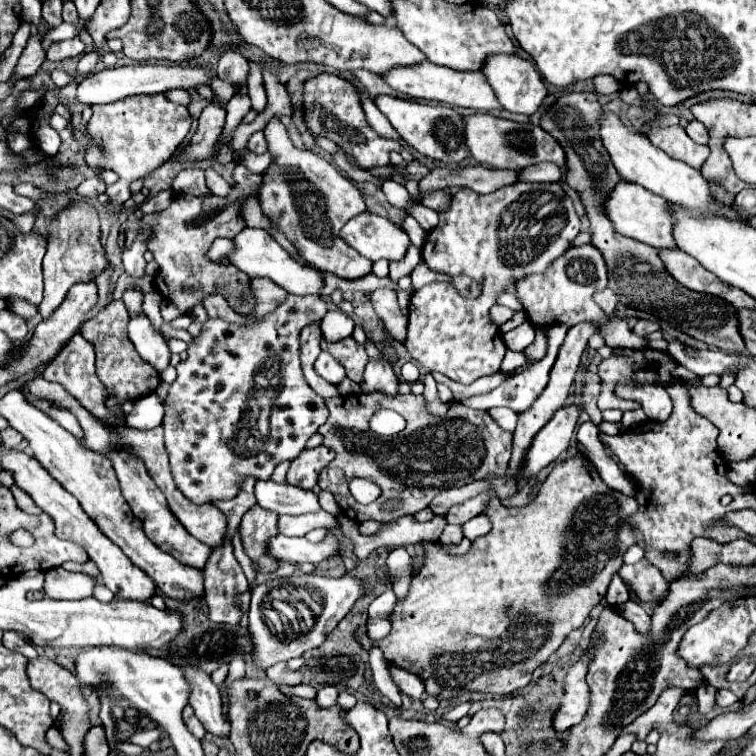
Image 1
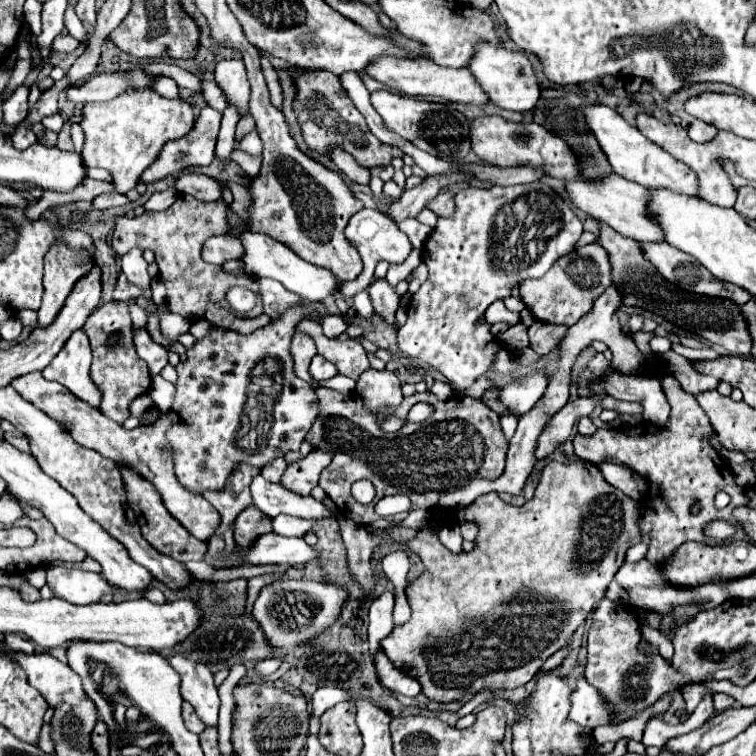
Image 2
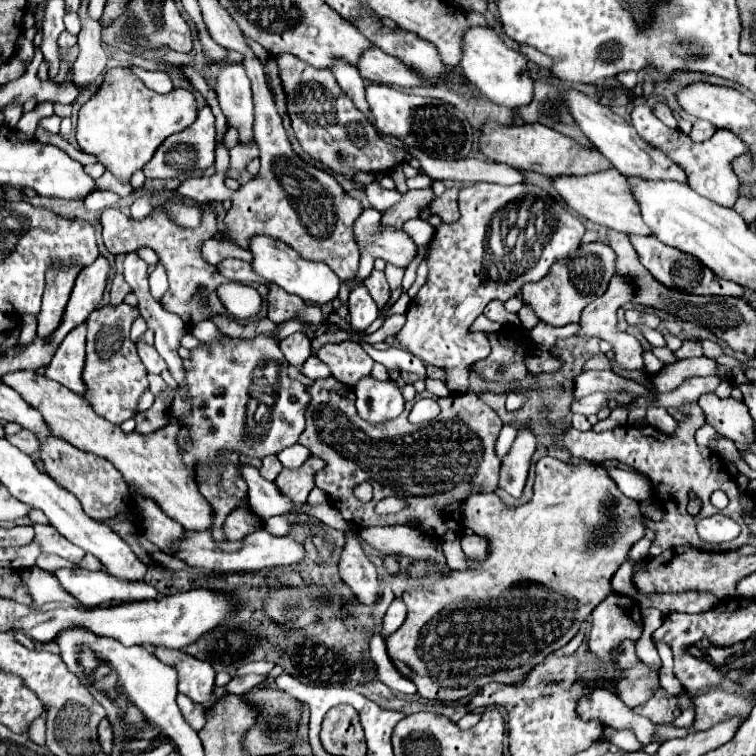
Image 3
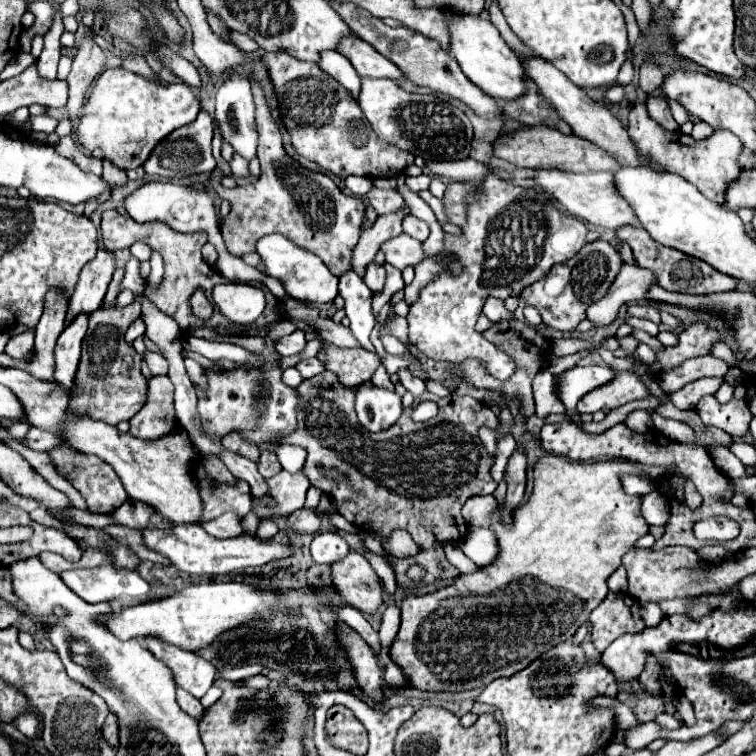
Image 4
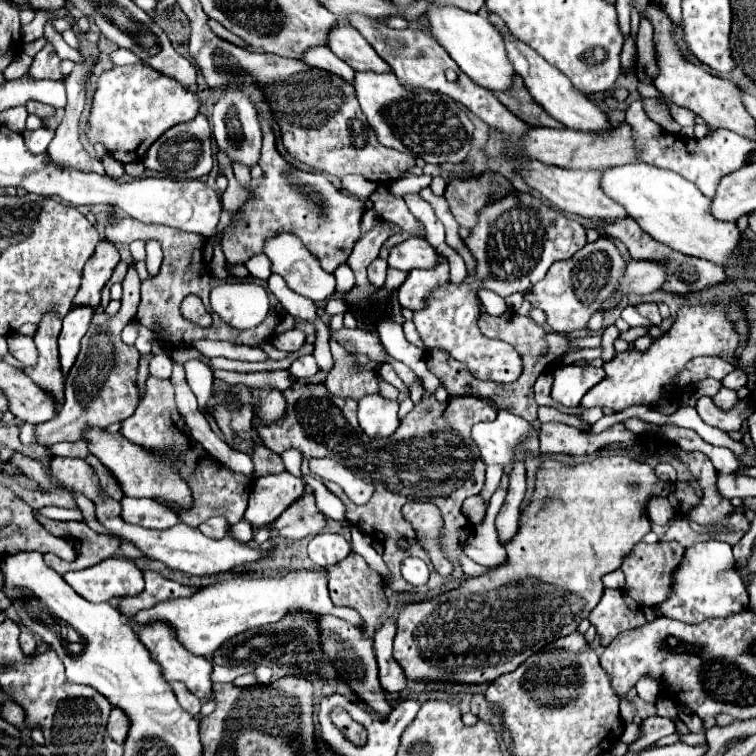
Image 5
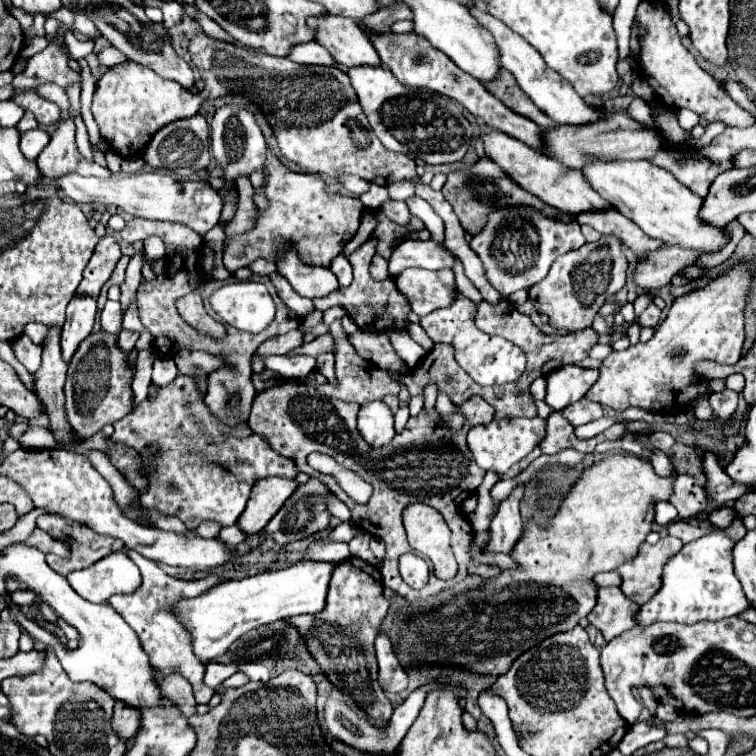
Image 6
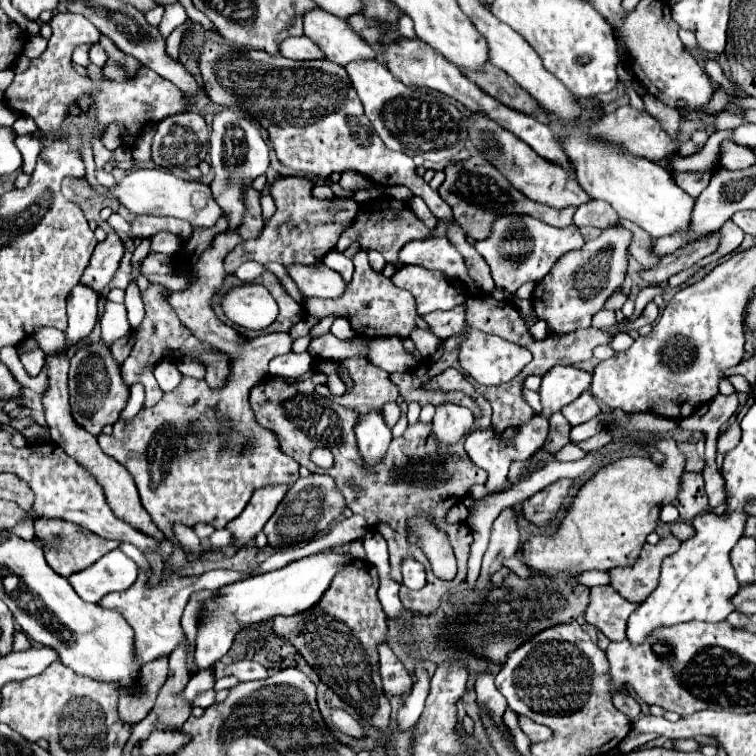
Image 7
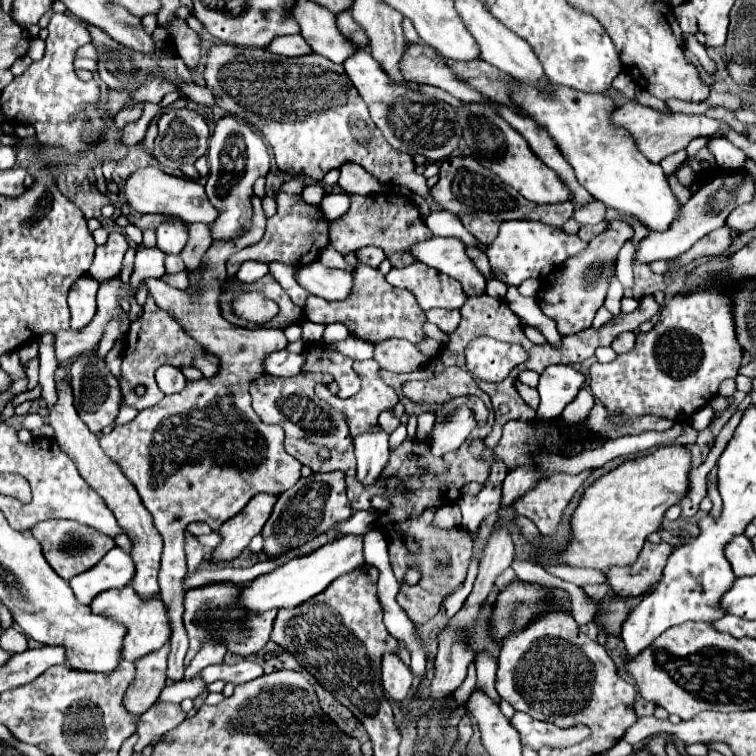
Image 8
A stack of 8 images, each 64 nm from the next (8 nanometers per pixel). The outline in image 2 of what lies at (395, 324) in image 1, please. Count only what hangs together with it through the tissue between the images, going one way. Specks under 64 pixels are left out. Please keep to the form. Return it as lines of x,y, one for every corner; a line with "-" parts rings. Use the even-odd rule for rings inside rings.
376,278
368,286
368,294
370,294
370,300
374,304
376,314
382,316
388,324
394,324
394,314
400,306
400,298
394,292
394,288
386,282
386,278

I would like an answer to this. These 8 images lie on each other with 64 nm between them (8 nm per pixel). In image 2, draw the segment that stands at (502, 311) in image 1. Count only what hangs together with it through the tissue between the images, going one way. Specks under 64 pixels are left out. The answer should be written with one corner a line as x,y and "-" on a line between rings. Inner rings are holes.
502,300
492,302
492,304
488,306
488,310
486,310
486,314
484,314
484,316
486,316
486,320
488,320
490,324
494,324
494,322
504,322
504,324
514,326
514,324
518,324
518,322
520,322
520,316
518,316
518,314
508,312

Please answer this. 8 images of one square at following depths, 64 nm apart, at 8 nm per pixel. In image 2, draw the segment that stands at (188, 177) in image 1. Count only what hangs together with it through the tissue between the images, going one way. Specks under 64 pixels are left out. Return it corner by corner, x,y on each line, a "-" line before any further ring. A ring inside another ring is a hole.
182,174
176,180
176,190
182,195
190,195
201,201
215,201
222,198
222,182
206,174

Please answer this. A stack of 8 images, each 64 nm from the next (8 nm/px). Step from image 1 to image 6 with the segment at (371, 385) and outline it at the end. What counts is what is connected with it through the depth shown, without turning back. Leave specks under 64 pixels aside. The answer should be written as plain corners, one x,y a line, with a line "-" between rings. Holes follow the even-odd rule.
370,402
358,412
358,430
372,448
382,448
394,438
394,416
384,402

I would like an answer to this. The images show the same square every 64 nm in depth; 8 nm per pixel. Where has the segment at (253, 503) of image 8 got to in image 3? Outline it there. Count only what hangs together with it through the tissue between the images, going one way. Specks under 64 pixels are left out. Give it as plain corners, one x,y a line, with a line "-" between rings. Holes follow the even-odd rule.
310,456
300,468
296,470
282,470
278,474
278,478
274,480
274,484
280,488
280,492
284,492
284,496
288,496
288,500
292,500
292,504
302,504
308,498
308,492
314,488
314,472
324,468
324,462
316,456

